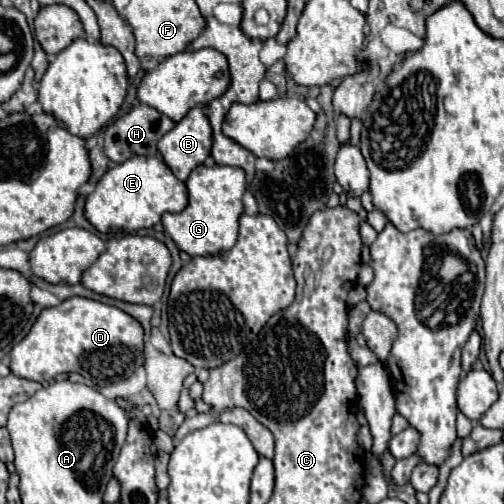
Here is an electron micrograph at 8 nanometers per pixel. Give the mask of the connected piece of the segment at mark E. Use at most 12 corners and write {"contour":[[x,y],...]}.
{"contour":[[160,157],[108,169],[84,217],[124,233],[188,205],[186,185]]}

